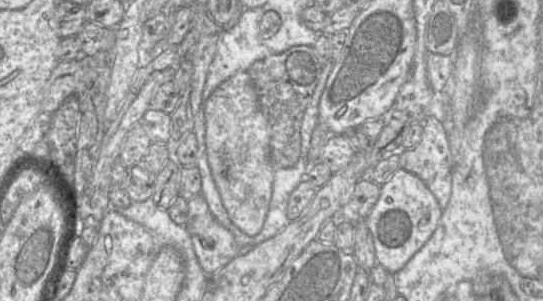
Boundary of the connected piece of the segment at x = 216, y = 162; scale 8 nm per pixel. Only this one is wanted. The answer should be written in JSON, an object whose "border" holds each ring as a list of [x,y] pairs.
{"border":[[[238,71],[222,82],[205,102],[207,160],[222,204],[231,222],[253,237],[263,228],[272,196],[274,165],[269,148],[269,126],[247,71]]]}

